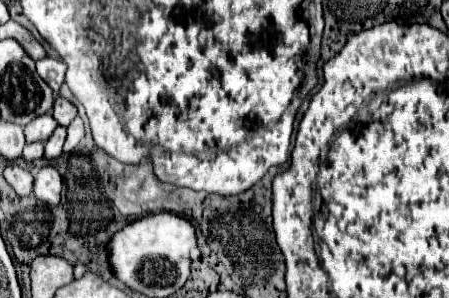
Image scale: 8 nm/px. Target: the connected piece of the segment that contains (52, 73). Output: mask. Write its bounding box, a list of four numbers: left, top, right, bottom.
[37,58,65,92]

